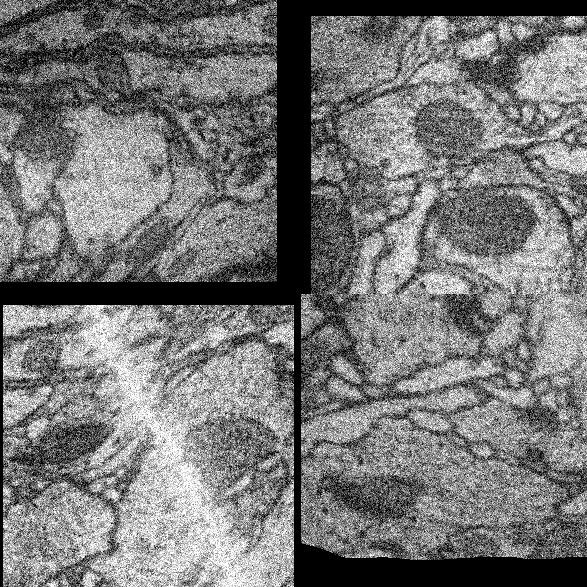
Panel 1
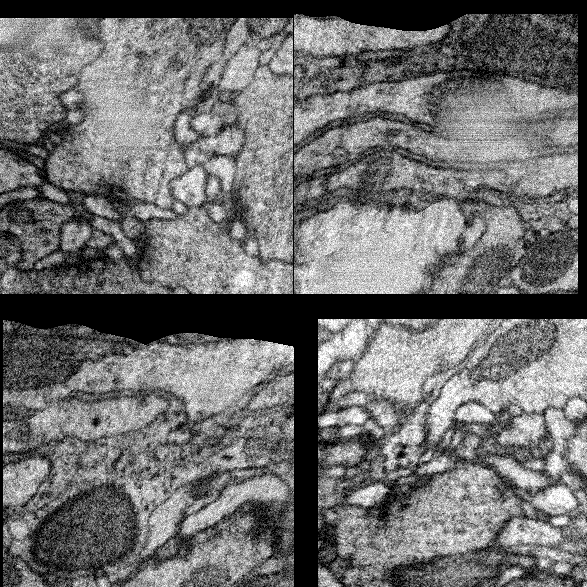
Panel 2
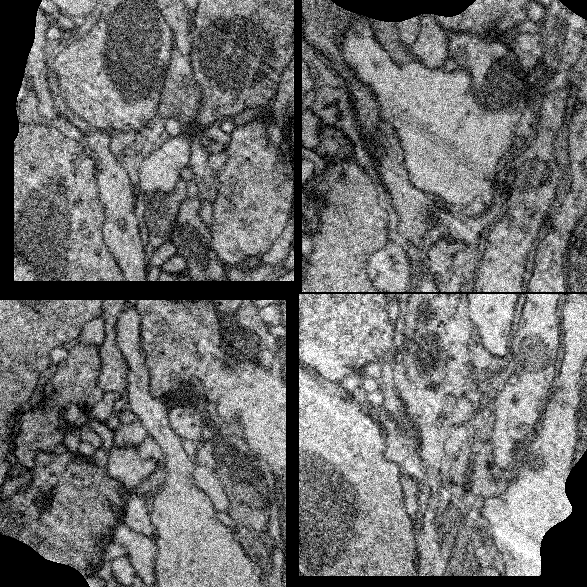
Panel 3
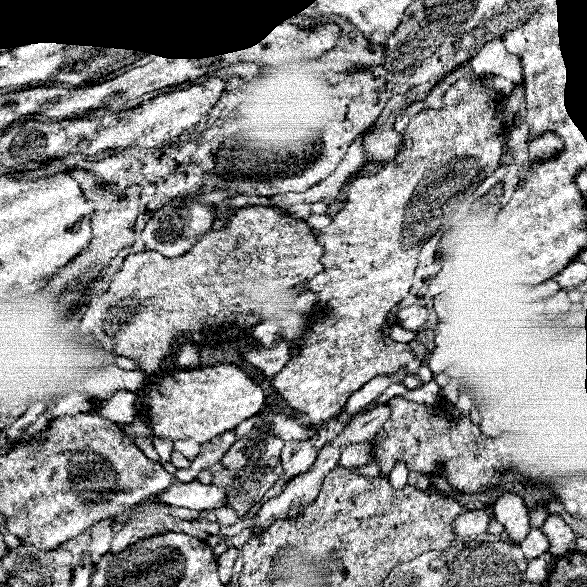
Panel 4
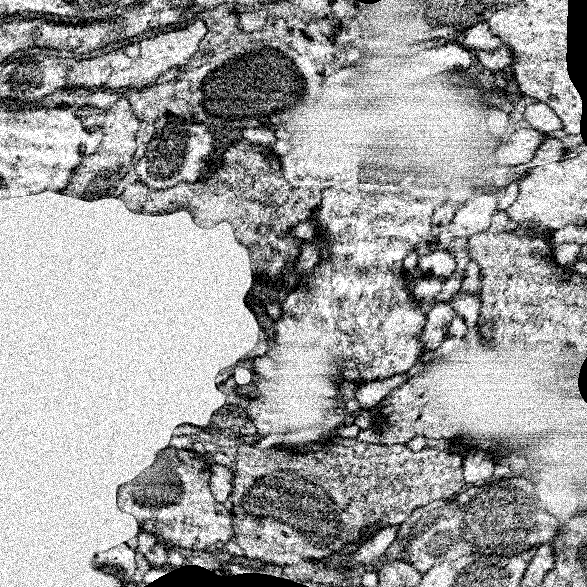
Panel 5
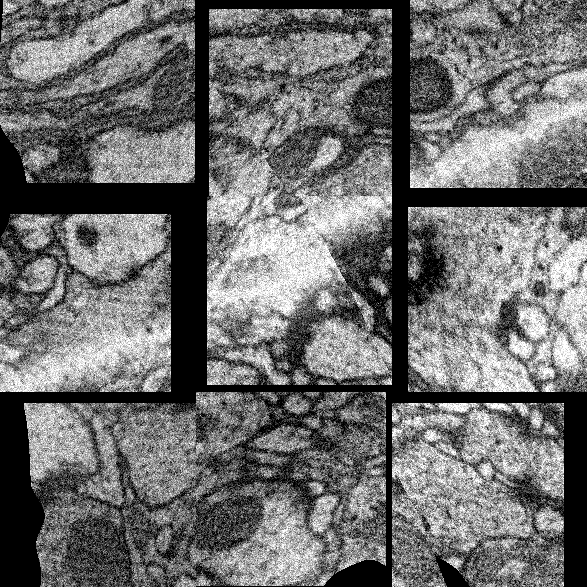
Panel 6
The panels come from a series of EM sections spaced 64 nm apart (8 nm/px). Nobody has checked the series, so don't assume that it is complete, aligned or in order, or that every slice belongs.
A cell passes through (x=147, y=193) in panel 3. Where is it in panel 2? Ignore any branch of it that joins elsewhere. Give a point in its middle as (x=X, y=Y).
(x=522, y=531)

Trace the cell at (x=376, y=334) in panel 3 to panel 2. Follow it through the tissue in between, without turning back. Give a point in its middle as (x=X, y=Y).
(x=2, y=95)

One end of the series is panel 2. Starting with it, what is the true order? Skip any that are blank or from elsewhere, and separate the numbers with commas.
2, 5, 6, 4, 1, 3

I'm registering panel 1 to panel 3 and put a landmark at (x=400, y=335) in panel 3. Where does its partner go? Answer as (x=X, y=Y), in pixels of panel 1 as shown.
(x=54, y=474)

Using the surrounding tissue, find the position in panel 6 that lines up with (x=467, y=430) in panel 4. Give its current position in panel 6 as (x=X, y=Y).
(x=555, y=452)

